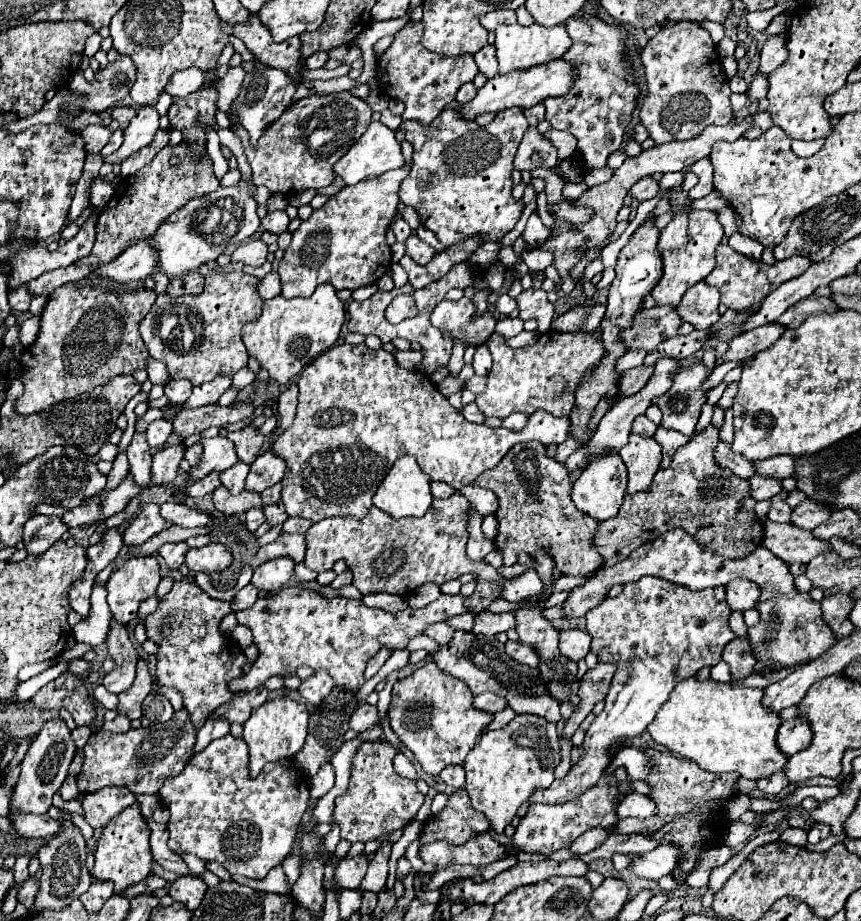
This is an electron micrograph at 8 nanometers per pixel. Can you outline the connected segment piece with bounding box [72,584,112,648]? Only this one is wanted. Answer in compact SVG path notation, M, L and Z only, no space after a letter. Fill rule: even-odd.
M96 584L92 588L92 610L90 610L88 620L84 620L72 628L76 642L86 642L92 648L104 644L104 640L108 636L110 618L112 618L112 614L110 614L108 602L106 602L106 588L102 584Z

